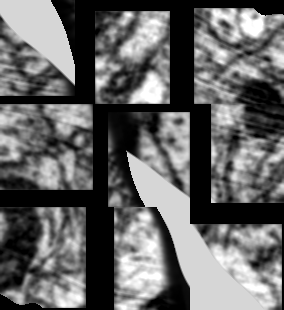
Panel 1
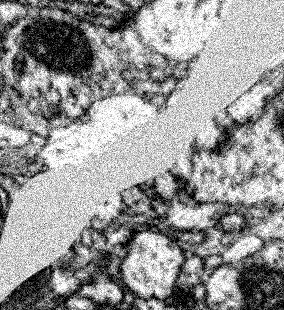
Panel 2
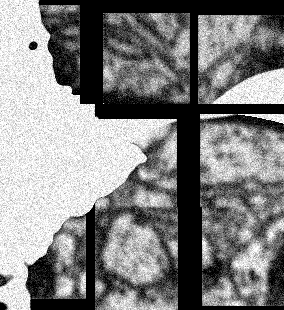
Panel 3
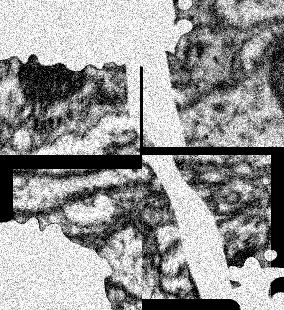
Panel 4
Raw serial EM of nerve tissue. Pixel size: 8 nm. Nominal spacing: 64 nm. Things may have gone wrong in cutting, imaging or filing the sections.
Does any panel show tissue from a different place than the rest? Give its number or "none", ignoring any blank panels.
none

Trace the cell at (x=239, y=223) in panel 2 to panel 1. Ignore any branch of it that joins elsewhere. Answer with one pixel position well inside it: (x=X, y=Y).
(x=115, y=201)

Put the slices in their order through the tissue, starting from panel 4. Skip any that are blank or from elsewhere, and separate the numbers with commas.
4, 1, 3, 2

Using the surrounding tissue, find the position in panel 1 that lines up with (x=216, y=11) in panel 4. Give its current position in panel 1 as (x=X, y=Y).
(x=235, y=261)

